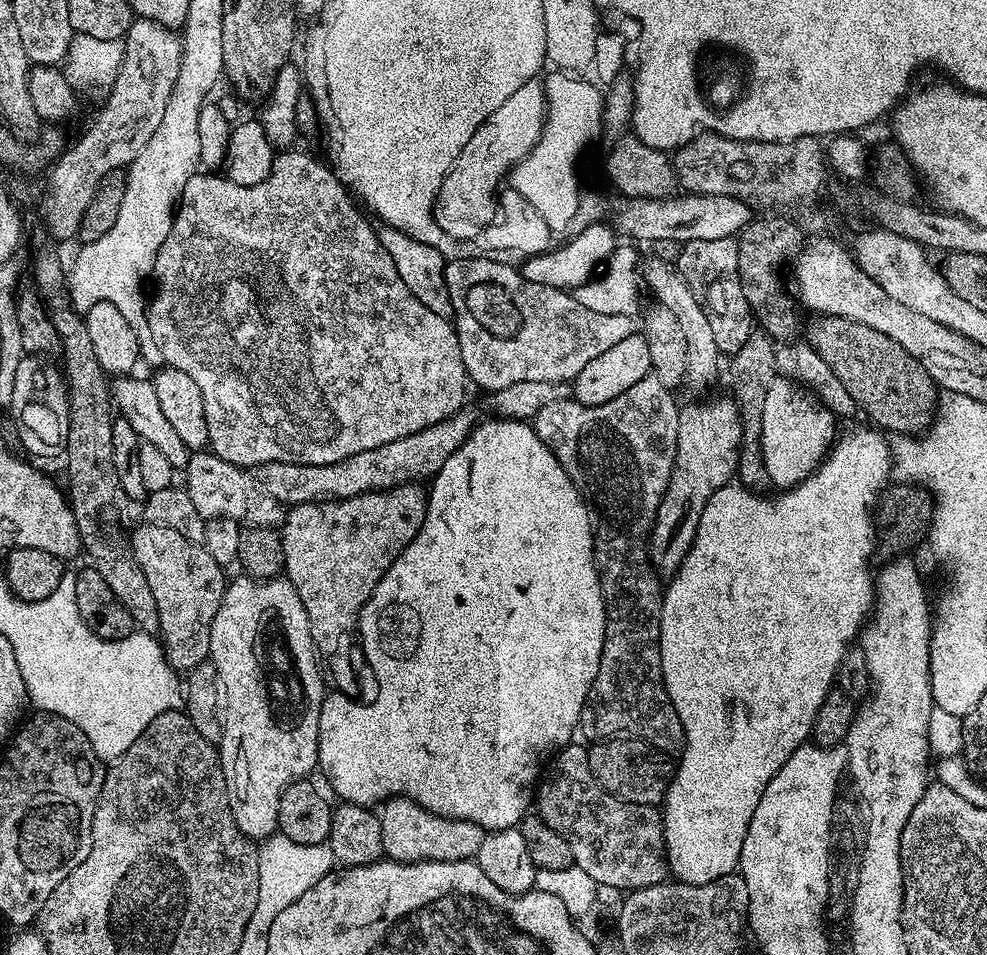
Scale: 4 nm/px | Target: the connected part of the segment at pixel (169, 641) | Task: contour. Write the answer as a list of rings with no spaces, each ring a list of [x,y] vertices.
[[[140,522],[130,532],[134,558],[150,582],[158,605],[164,657],[177,673],[187,674],[209,659],[210,626],[224,597],[225,569],[206,551],[203,543],[188,540],[178,530]]]

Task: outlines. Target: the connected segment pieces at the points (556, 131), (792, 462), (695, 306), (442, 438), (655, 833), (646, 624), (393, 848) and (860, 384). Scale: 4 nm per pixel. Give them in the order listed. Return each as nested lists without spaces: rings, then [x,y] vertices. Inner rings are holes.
[[[559,70],[551,73],[542,82],[546,103],[543,134],[530,154],[512,168],[508,184],[535,208],[546,224],[562,228],[578,201],[580,185],[576,176],[576,162],[580,154],[604,132],[604,94],[582,80],[584,78]]]
[[[777,378],[771,384],[764,407],[760,445],[769,481],[776,484],[777,489],[787,490],[811,476],[825,459],[835,438],[834,418],[828,409],[817,406],[784,378]]]
[[[652,256],[645,259],[642,264],[642,280],[650,291],[656,295],[655,303],[659,307],[670,310],[674,318],[682,326],[682,334],[686,338],[686,380],[696,388],[704,388],[716,380],[716,371],[720,368],[722,353],[718,350],[718,342],[714,342],[714,334],[710,330],[710,322],[706,319],[704,307],[690,290],[690,286],[684,281],[679,268],[671,259],[663,260],[660,256]]]
[[[464,406],[459,412],[429,428],[418,430],[409,436],[395,439],[374,450],[360,451],[342,462],[314,466],[313,464],[272,462],[262,464],[254,470],[260,488],[278,498],[281,504],[309,504],[326,502],[330,499],[346,500],[362,493],[385,491],[399,484],[424,482],[436,472],[468,440],[469,434],[478,423],[478,416]]]
[[[579,742],[565,744],[552,757],[535,789],[534,808],[546,822],[546,826],[550,826],[550,830],[558,830],[558,834],[566,838],[573,865],[585,872],[588,879],[593,880],[601,889],[649,888],[651,884],[662,884],[669,879],[668,857],[664,855],[664,818],[661,809],[651,804],[631,804],[614,798],[614,794],[606,791],[594,778],[585,745],[582,746]]]
[[[650,374],[642,378],[642,382],[634,382],[626,394],[618,394],[618,398],[602,406],[586,406],[569,398],[542,406],[534,418],[538,438],[542,438],[554,458],[562,462],[562,470],[566,470],[594,513],[594,558],[596,572],[600,575],[608,625],[604,631],[598,674],[582,706],[579,731],[585,732],[592,742],[612,738],[617,734],[631,734],[660,754],[676,754],[684,747],[682,722],[664,689],[664,675],[660,665],[660,622],[657,619],[664,594],[661,577],[652,567],[648,554],[648,538],[652,534],[652,525],[656,523],[656,511],[666,494],[666,486],[676,461],[681,405],[676,404],[672,396],[675,396],[673,389],[662,386],[662,382]]]
[[[393,796],[383,801],[378,815],[384,856],[406,864],[414,864],[418,860],[472,860],[486,835],[477,824],[439,816],[407,796]]]
[[[817,315],[809,324],[807,321],[806,343],[834,370],[848,400],[856,403],[877,429],[912,437],[927,432],[936,415],[938,386],[894,338],[862,326],[862,322],[850,322],[850,318]]]

